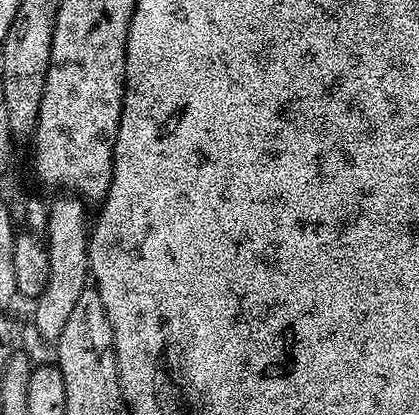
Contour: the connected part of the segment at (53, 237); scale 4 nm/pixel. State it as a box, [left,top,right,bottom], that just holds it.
[34,194,89,341]

